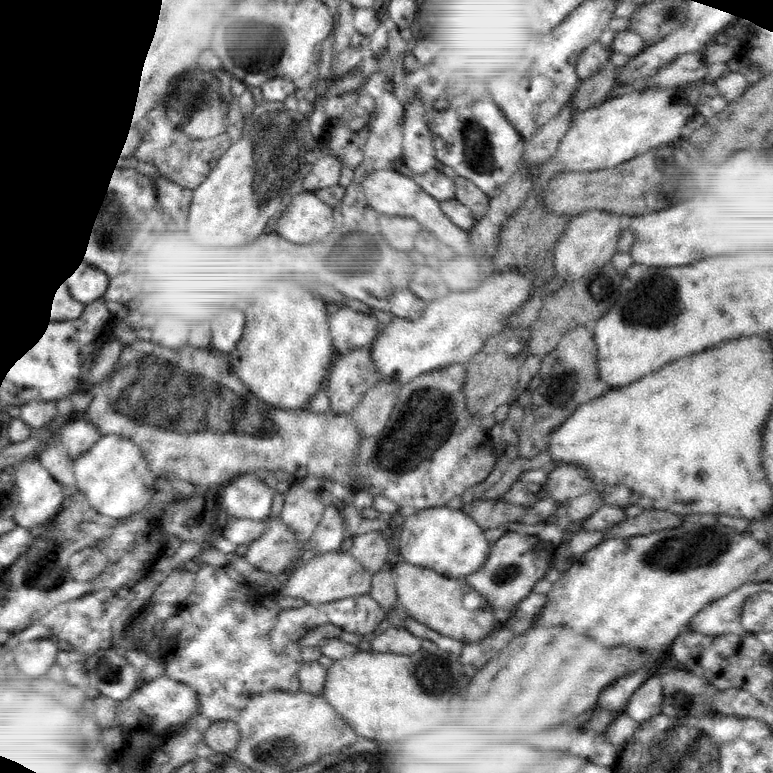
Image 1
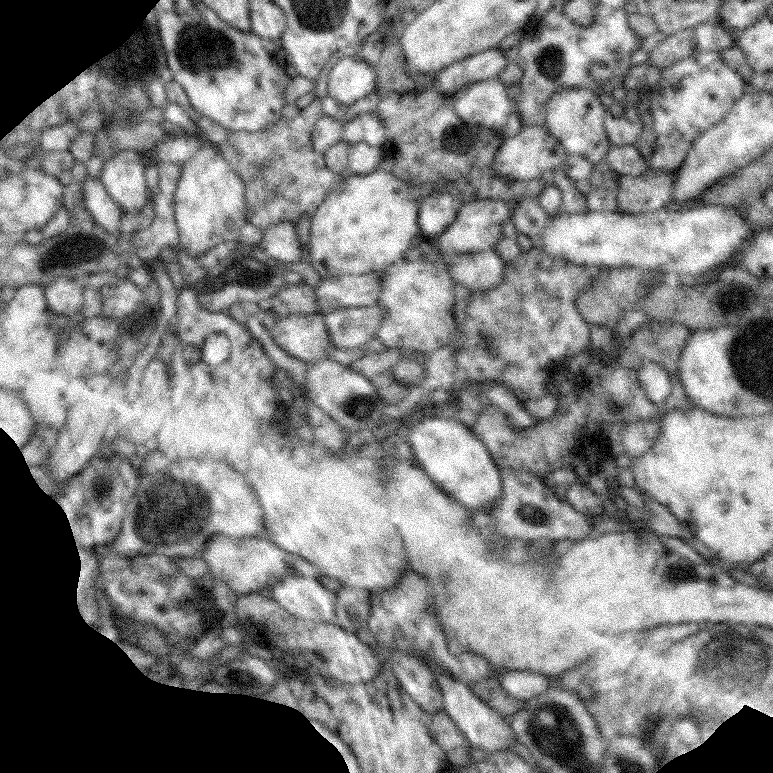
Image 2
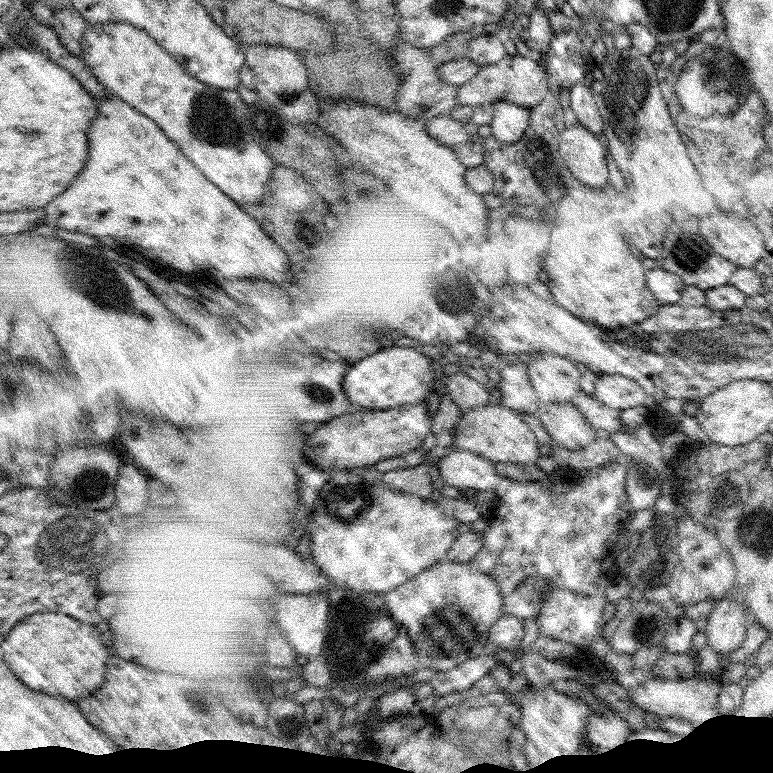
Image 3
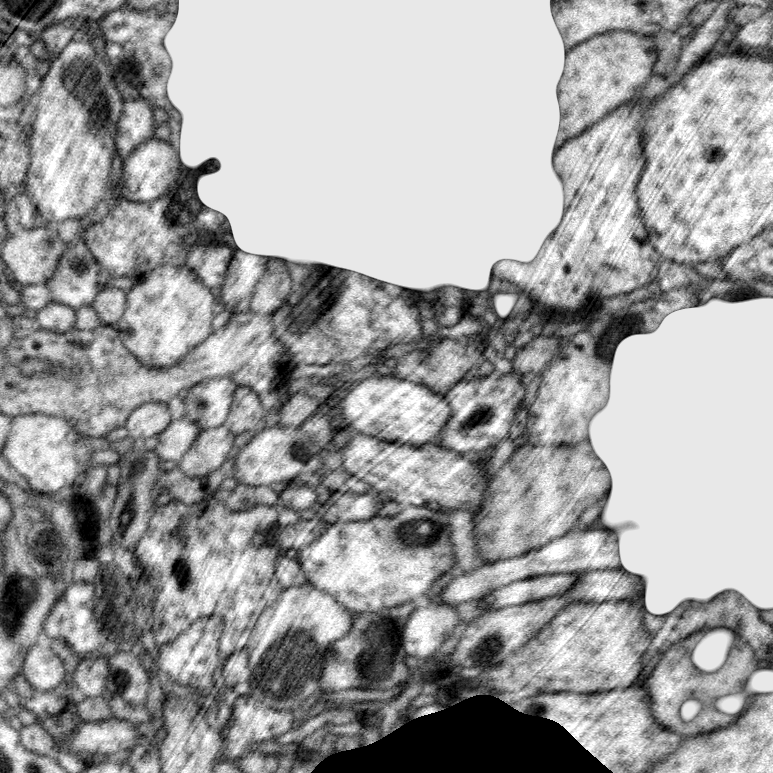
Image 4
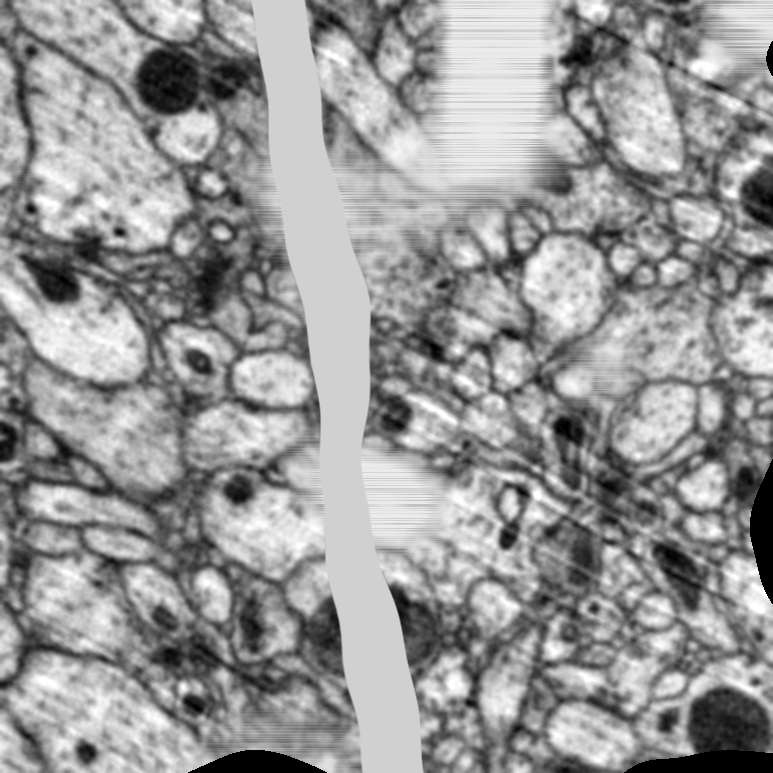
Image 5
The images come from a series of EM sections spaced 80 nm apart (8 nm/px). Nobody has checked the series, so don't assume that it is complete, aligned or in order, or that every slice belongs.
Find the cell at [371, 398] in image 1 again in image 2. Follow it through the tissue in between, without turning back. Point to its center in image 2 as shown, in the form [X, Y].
[480, 270]

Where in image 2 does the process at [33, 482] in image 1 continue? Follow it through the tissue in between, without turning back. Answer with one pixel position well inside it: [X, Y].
[123, 177]

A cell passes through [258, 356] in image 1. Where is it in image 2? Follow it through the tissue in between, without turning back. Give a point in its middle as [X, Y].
[365, 222]

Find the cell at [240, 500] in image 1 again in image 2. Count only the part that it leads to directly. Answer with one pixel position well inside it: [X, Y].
[280, 241]

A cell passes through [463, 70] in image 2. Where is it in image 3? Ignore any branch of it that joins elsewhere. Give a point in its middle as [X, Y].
[583, 104]

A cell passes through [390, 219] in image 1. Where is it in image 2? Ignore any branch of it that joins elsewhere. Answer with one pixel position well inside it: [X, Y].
[533, 152]

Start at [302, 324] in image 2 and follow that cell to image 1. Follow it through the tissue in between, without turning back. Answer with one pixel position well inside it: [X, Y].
[272, 551]

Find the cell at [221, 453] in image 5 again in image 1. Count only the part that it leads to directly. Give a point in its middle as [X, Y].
[434, 601]

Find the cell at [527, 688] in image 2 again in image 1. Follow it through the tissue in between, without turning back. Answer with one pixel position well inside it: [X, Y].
[645, 702]

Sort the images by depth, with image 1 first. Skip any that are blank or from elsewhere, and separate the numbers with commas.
1, 3, 4, 5, 2

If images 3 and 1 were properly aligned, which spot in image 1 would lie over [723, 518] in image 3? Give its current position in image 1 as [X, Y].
[83, 580]

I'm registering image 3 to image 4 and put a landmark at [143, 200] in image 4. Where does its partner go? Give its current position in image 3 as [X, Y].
[593, 184]

